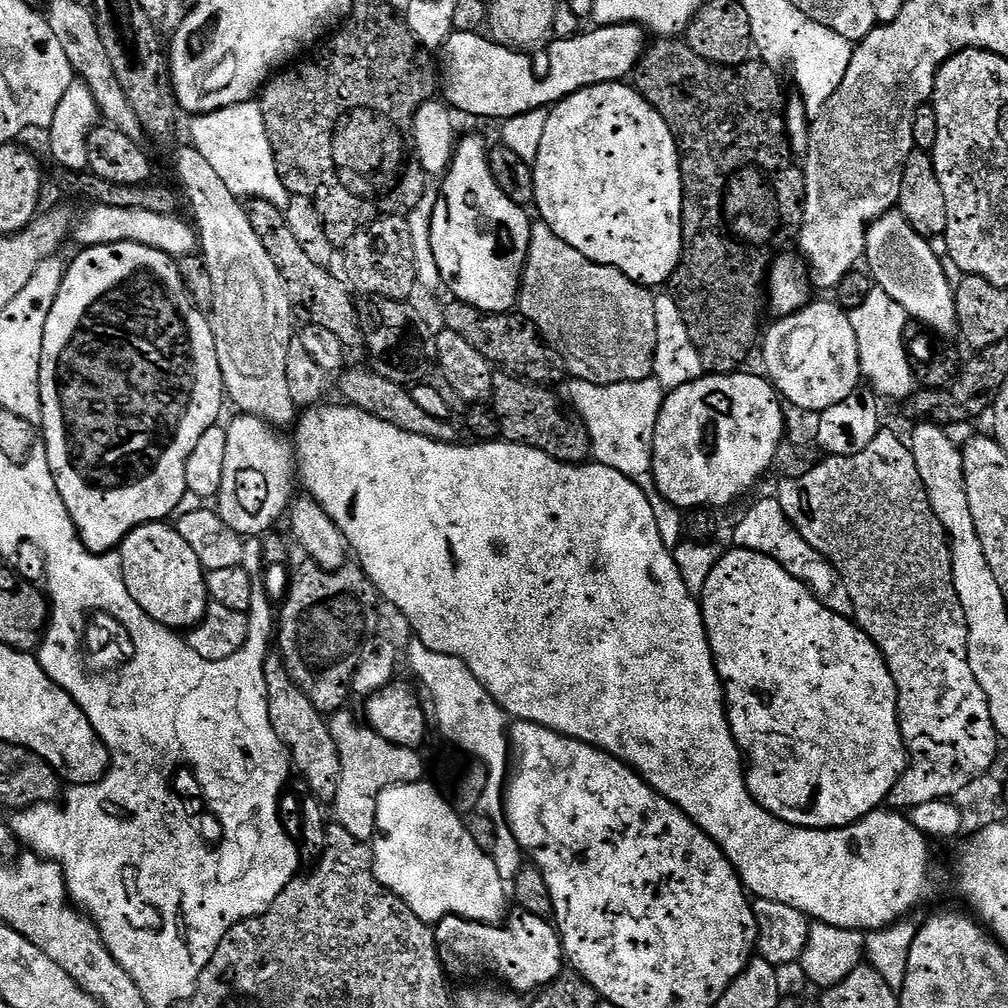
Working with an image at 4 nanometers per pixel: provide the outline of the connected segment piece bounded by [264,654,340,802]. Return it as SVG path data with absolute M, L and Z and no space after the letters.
M269 654L264 659L264 677L268 687L268 709L270 710L270 726L274 726L274 734L278 734L280 741L284 743L285 749L290 757L291 763L304 775L304 780L309 784L311 795L321 801L328 802L336 795L336 783L340 777L340 759L334 746L330 724L318 709L306 698L306 694L300 689L290 677L284 665L284 659L278 654Z

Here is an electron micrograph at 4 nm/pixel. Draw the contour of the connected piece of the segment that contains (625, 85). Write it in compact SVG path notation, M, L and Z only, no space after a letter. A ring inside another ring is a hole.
M617 82L614 84L599 84L583 88L574 94L570 94L566 99L559 100L557 104L551 105L548 117L546 118L546 131L542 134L542 146L538 146L538 158L532 169L534 174L534 186L536 187L536 198L534 208L540 211L539 219L566 242L566 246L574 246L578 254L593 260L595 264L602 266L614 266L626 274L634 282L645 286L662 286L669 283L667 279L668 272L671 272L673 264L676 264L677 252L679 252L679 217L680 217L680 151L676 145L674 134L670 126L642 98L635 87L628 82Z

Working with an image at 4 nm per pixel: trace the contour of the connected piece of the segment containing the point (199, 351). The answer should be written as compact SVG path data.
M128 241L118 242L112 245L94 245L80 250L80 253L73 258L72 264L70 260L70 263L67 265L64 273L64 281L58 290L58 294L54 298L54 306L50 310L50 318L46 318L44 337L42 338L42 362L40 363L40 393L42 394L42 418L40 419L40 424L42 425L42 441L46 446L50 470L52 471L54 482L57 484L58 494L61 495L62 502L65 504L66 510L69 511L70 518L76 527L76 532L85 547L88 548L88 551L107 554L119 549L120 543L138 526L167 521L169 519L168 515L170 515L172 511L175 513L177 509L181 507L179 504L183 502L184 496L187 497L189 495L189 490L186 486L186 462L190 458L191 452L194 451L194 446L198 446L198 441L202 439L202 434L206 434L206 430L217 427L219 420L216 419L219 418L220 411L223 410L224 404L226 408L224 379L222 378L222 370L218 366L218 350L214 346L212 325L209 317L193 304L192 299L188 296L188 291L184 289L184 283L180 277L177 261L162 250L152 249L150 246L136 245L134 242Z

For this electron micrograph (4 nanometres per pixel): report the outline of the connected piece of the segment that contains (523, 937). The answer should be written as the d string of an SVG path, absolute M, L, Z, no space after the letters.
M513 911L499 924L479 924L477 920L448 916L435 925L434 931L440 962L445 973L453 977L463 972L497 972L513 993L532 994L556 980L566 968L559 932L548 920L529 912Z

